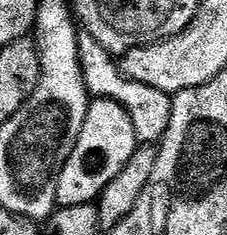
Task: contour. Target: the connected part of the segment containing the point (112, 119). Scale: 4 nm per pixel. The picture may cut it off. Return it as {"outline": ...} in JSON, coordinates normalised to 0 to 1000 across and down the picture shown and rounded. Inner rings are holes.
{"outline":[[[471,413],[405,426],[383,451],[383,502],[357,540],[357,574],[339,574],[339,609],[322,626],[322,660],[286,694],[269,745],[251,762],[247,860],[286,872],[396,872],[432,860],[436,834],[533,745],[533,723],[568,677],[586,677],[604,630],[586,523],[511,430]]]}

